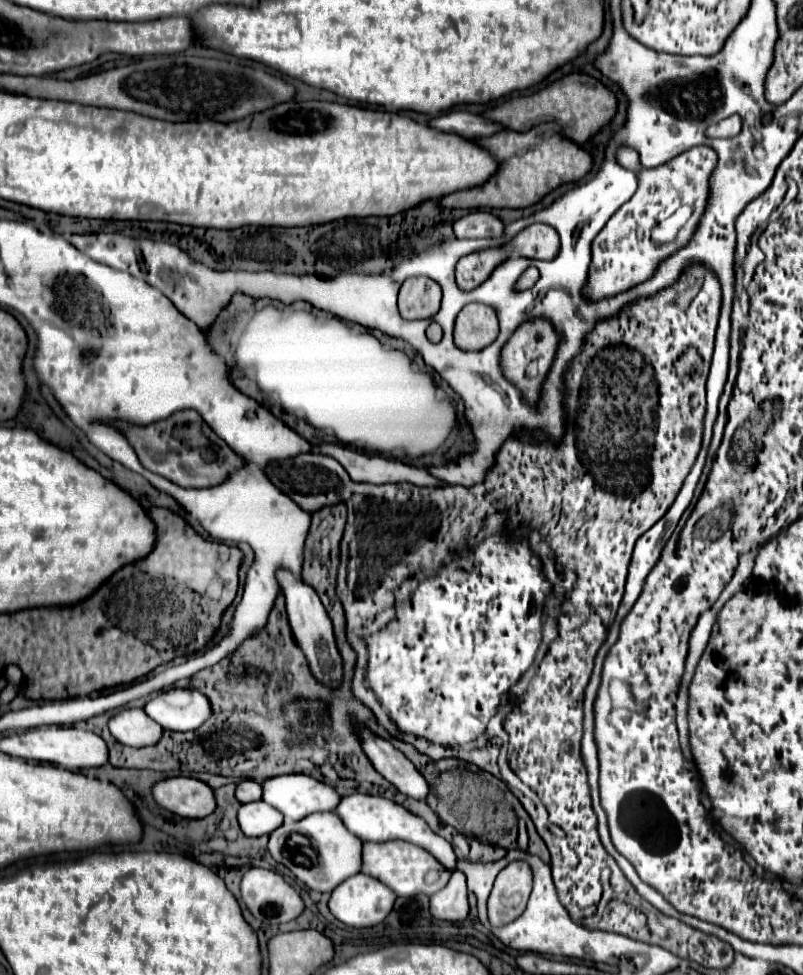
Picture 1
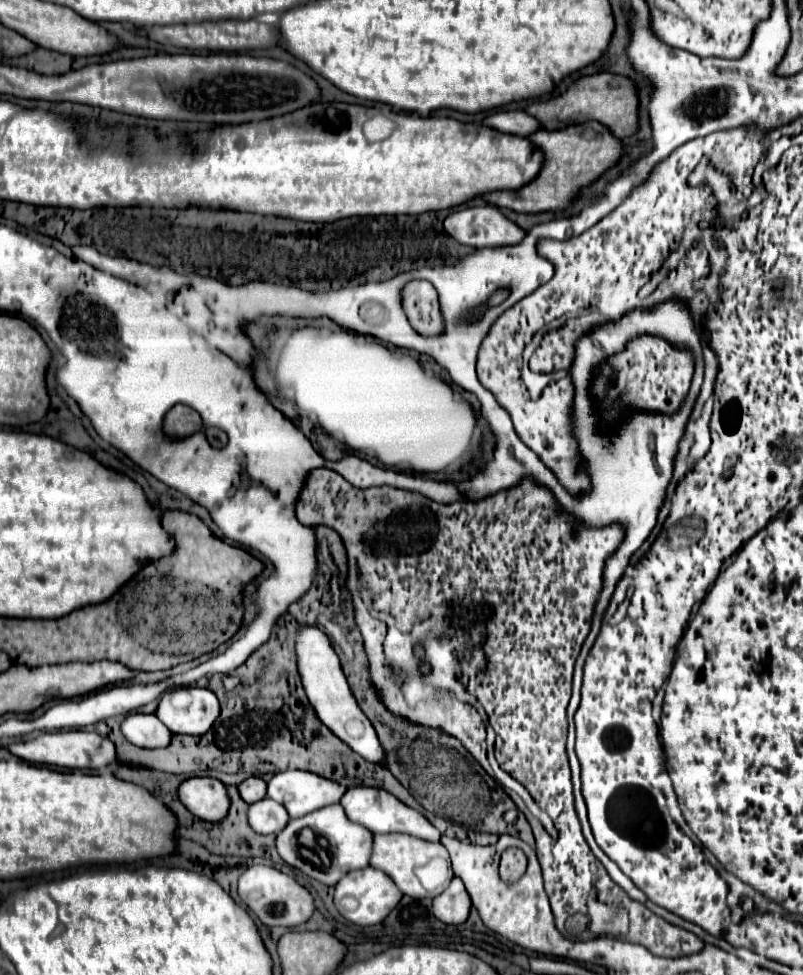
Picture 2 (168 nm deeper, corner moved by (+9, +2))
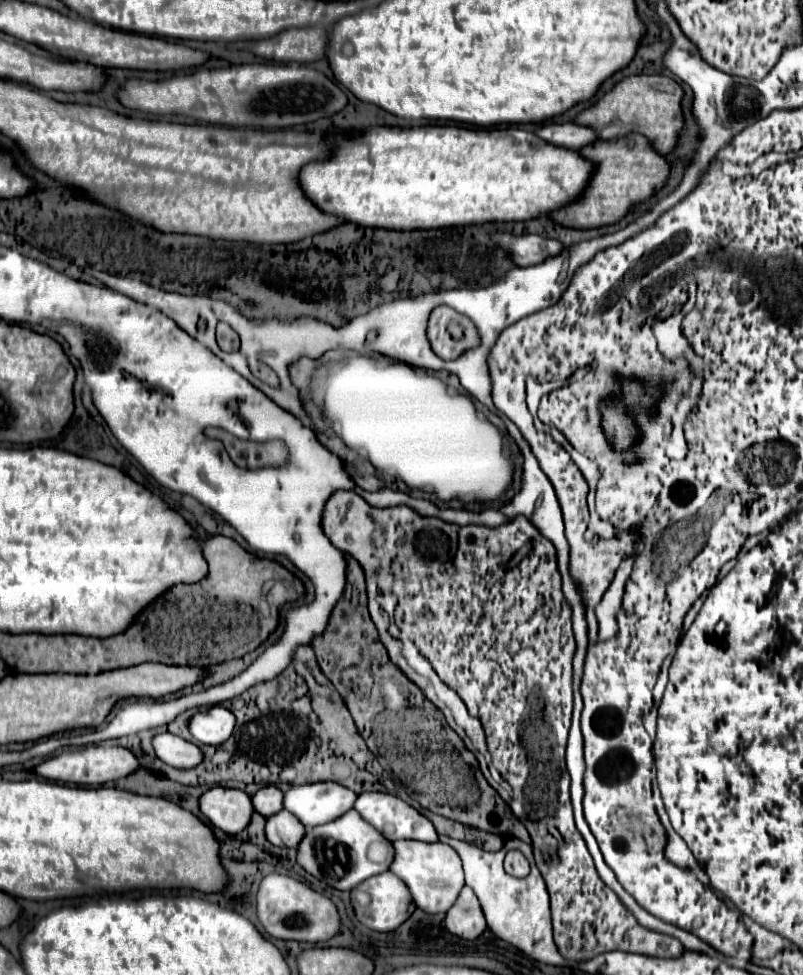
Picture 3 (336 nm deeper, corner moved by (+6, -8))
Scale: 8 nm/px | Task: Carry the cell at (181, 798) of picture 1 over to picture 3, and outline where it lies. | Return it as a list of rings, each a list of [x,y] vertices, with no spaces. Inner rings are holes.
[[[226,787],[208,789],[200,795],[198,805],[202,815],[208,817],[208,821],[214,827],[222,829],[228,835],[236,835],[238,831],[242,831],[248,825],[250,815],[254,811],[250,795]]]

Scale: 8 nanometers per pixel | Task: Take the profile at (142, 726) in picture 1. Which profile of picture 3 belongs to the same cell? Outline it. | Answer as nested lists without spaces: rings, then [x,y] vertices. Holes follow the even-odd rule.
[[[172,733],[154,735],[152,747],[160,761],[178,769],[192,769],[202,761],[202,753],[194,743],[188,743]]]

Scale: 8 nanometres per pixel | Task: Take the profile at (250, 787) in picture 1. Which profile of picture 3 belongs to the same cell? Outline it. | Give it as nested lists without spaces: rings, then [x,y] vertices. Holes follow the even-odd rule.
[[[274,785],[262,787],[252,795],[252,805],[254,805],[254,811],[258,811],[264,817],[270,817],[270,815],[274,815],[274,811],[284,809],[282,791]]]

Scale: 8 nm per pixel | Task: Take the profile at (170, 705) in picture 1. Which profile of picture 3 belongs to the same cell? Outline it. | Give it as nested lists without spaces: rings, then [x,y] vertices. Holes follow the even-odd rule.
[[[210,705],[196,711],[188,721],[188,731],[196,743],[220,745],[234,729],[234,715],[222,705]]]

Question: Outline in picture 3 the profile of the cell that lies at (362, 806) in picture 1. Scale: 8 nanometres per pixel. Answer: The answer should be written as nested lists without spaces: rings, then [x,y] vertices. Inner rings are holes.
[[[362,793],[358,795],[354,809],[362,813],[362,819],[380,831],[388,841],[416,839],[434,843],[438,841],[434,825],[402,799],[388,793]]]

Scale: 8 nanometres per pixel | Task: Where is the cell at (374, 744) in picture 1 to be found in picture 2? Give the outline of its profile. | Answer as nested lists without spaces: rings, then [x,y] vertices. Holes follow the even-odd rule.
[[[301,627],[301,631],[297,633],[297,647],[295,649],[297,649],[299,673],[303,679],[303,687],[307,691],[309,703],[317,711],[319,719],[341,741],[345,741],[355,753],[359,753],[363,759],[383,765],[383,749],[379,745],[379,739],[375,737],[375,729],[373,729],[371,721],[359,709],[355,697],[353,697],[353,693],[345,681],[345,675],[341,671],[339,659],[335,655],[331,643],[327,641],[327,635],[317,627]]]

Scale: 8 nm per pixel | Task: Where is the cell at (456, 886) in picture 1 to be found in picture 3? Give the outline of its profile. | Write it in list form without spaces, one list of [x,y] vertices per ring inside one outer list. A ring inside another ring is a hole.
[[[464,887],[456,899],[456,903],[448,909],[446,929],[462,939],[476,939],[486,929],[486,919],[482,915],[480,903],[470,887]]]

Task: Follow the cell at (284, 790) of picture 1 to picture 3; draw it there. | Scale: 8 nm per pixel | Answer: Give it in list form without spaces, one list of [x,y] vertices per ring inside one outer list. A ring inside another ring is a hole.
[[[332,781],[292,785],[284,793],[284,809],[296,815],[304,827],[316,827],[350,811],[356,797],[354,791]]]

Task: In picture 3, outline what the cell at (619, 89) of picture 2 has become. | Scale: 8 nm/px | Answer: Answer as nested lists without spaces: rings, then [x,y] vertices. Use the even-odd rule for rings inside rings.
[[[632,75],[616,83],[602,99],[576,115],[576,125],[590,127],[598,139],[616,139],[632,131],[642,133],[654,151],[666,155],[676,145],[676,133],[682,127],[682,87],[664,75]]]

